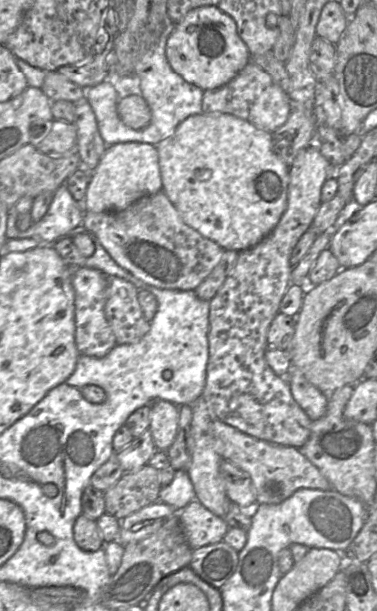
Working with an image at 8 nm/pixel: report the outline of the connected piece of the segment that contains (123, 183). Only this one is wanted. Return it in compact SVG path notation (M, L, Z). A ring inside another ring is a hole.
M119 143L107 146L97 167L89 173L89 183L86 189L82 208L92 213L122 211L140 198L162 191L162 180L159 169L158 153L155 146L145 143Z

